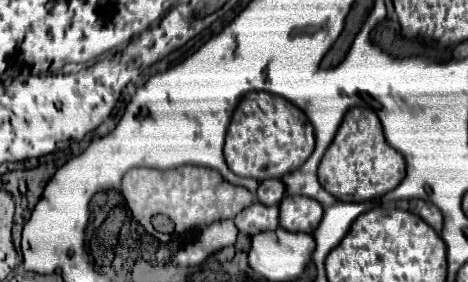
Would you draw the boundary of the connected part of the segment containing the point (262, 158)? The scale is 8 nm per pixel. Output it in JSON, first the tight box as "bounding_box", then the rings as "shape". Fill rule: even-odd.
{"bounding_box":[224,91,314,181],"shape":[[[254,91],[242,97],[238,103],[224,145],[224,159],[240,177],[252,177],[256,181],[280,179],[282,175],[298,169],[314,151],[314,129],[308,117],[292,105],[288,99]]]}

